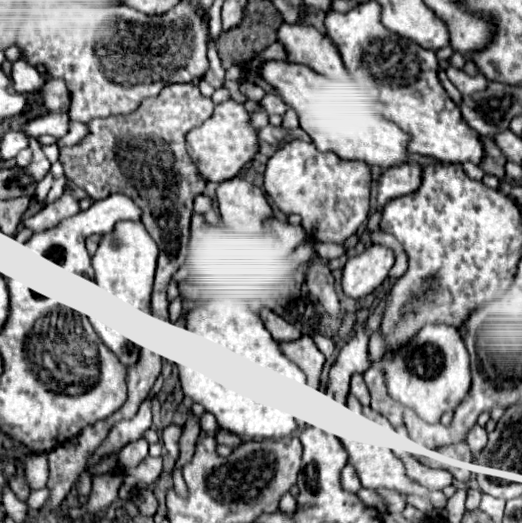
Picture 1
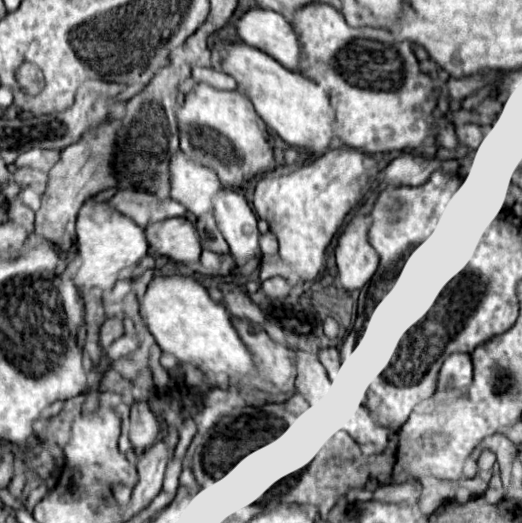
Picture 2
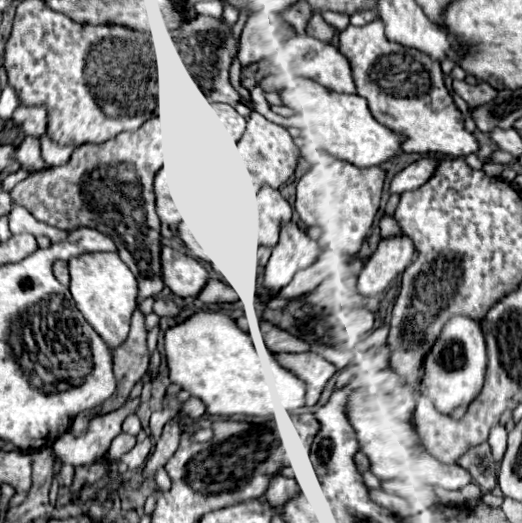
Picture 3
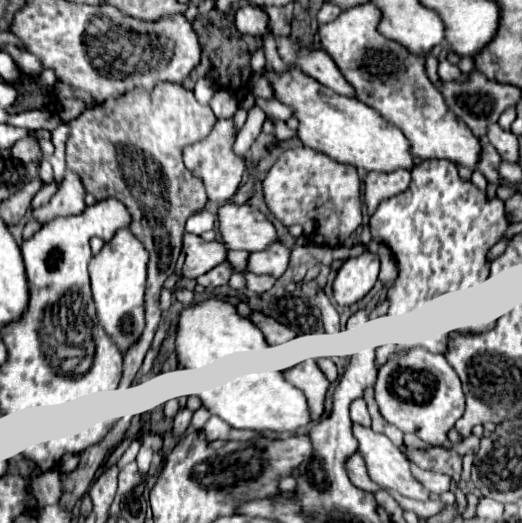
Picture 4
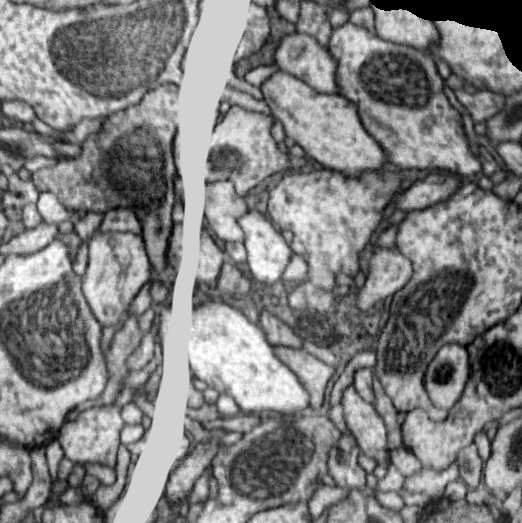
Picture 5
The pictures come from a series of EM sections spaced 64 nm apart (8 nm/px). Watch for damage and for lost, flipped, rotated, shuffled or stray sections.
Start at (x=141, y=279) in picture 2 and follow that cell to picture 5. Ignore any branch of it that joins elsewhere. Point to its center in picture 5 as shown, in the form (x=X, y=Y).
(x=135, y=379)

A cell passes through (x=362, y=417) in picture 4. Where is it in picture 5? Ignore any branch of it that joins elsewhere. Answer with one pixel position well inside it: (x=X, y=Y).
(x=364, y=379)

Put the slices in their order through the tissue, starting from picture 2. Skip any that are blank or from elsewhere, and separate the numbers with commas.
2, 5, 3, 1, 4

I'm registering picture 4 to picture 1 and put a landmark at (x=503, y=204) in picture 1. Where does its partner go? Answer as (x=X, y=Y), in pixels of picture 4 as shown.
(x=487, y=199)

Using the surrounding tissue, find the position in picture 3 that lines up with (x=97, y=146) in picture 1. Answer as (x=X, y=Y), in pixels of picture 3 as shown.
(x=63, y=176)

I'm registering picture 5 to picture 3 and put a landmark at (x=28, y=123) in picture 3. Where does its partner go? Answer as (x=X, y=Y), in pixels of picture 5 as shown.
(x=20, y=113)

